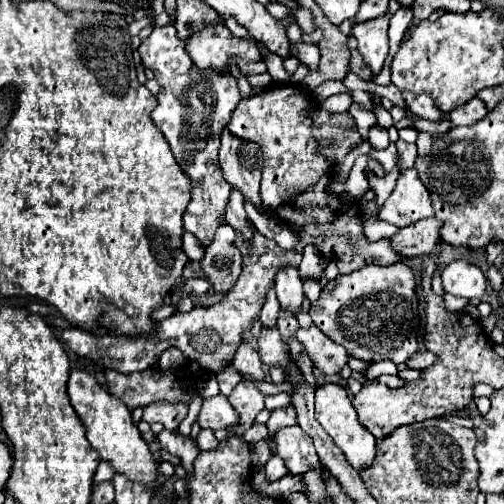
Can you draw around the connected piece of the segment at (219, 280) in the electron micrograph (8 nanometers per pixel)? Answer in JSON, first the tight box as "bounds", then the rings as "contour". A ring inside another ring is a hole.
{"bounds":[201,229,241,293],"contour":[[[221,229],[207,247],[201,267],[217,293],[227,293],[241,275],[241,253],[235,247],[235,231]]]}

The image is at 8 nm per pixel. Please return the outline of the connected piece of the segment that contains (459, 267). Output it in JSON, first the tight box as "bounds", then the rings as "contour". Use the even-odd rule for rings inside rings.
{"bounds":[441,259,487,299],"contour":[[[465,259],[449,263],[443,269],[441,277],[443,277],[443,289],[447,293],[465,299],[473,299],[473,297],[479,299],[487,287],[487,279],[483,271]]]}

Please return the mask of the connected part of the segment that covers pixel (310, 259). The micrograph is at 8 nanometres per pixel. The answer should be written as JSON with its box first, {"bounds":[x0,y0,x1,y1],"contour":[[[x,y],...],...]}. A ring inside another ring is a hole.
{"bounds":[299,243,321,279],"contour":[[[309,243],[305,245],[303,261],[299,263],[299,273],[301,273],[301,277],[313,277],[313,279],[319,279],[321,267],[319,267],[317,247],[313,247],[313,245],[309,245]]]}

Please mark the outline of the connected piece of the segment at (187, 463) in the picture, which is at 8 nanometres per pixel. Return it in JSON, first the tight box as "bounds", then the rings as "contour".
{"bounds":[157,429,199,481],"contour":[[[163,429],[157,435],[157,439],[169,453],[173,453],[181,459],[181,467],[185,467],[187,481],[189,481],[189,477],[193,475],[193,461],[199,455],[199,447],[197,447],[195,439],[191,435],[185,437],[179,431],[167,431],[167,429]]]}

